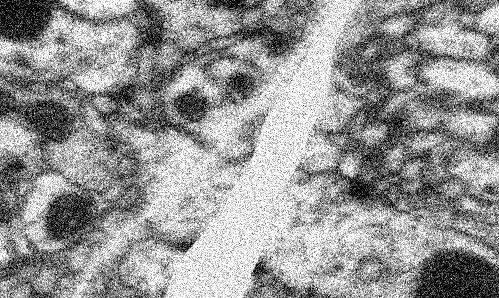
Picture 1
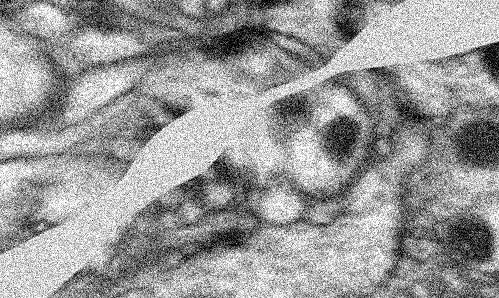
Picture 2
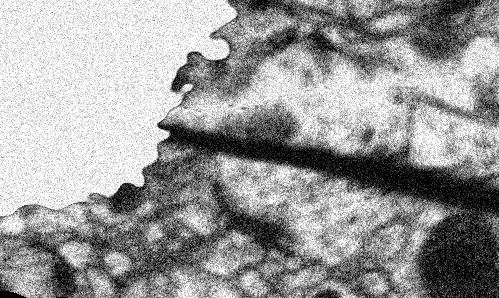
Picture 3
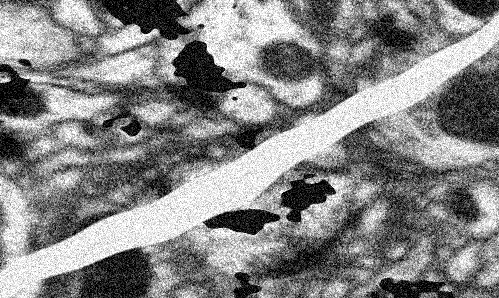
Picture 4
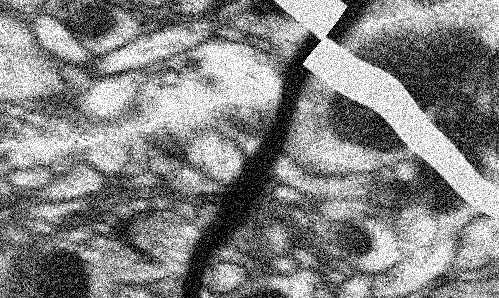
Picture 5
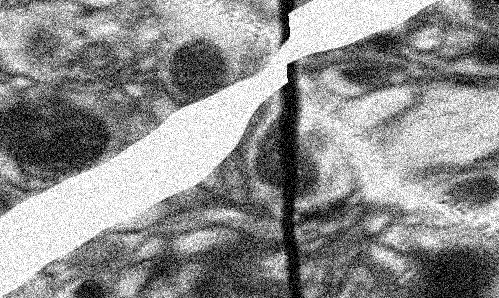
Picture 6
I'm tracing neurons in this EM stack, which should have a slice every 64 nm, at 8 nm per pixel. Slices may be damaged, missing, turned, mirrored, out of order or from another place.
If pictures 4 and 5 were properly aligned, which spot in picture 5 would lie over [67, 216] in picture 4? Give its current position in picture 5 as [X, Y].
[18, 248]

